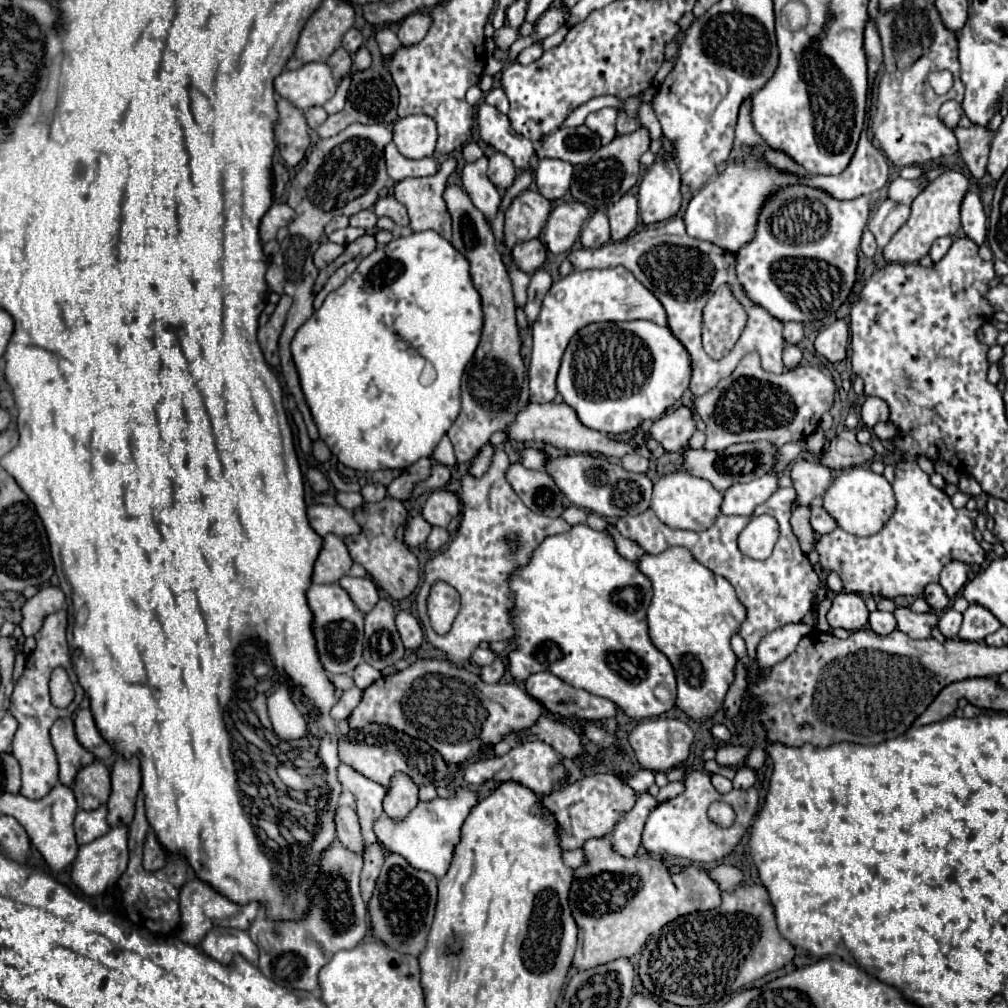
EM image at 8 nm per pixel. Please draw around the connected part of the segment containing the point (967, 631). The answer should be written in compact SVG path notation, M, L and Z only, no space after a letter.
M971 604L963 612L963 626L959 630L959 638L979 642L985 636L997 632L999 628L1001 628L1001 622L987 608L983 608L979 604Z

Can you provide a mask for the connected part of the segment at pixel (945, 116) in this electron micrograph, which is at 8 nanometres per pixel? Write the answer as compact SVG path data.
M949 100L949 102L945 102L943 106L941 106L941 110L939 110L939 118L941 118L941 122L947 126L947 128L957 128L957 124L959 124L959 120L961 120L961 114L963 114L963 108L961 108L961 104L957 104L955 100Z

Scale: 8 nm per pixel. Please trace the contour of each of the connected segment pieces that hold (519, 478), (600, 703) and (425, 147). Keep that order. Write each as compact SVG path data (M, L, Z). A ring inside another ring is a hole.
M515 462L509 466L507 480L529 510L549 518L561 518L567 502L549 474L529 470L521 462Z
M537 672L525 680L529 696L547 706L549 712L559 716L577 716L581 720L599 722L615 716L617 706L607 700L593 696L585 690L575 690L551 672Z
M427 114L399 118L393 126L393 142L405 158L427 158L435 150L437 126Z

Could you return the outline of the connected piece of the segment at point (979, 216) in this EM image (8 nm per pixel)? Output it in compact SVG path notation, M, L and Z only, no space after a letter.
M967 192L961 204L961 226L965 234L979 246L985 244L985 234L987 234L985 224L987 224L987 216L979 196L973 192Z

